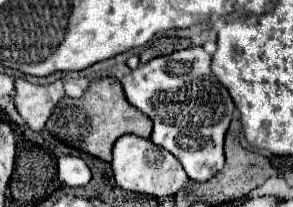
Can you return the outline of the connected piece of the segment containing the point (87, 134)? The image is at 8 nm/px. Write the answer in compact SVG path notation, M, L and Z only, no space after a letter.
M101 78L91 82L81 98L63 98L47 120L47 130L61 142L79 148L91 156L97 156L105 162L111 162L111 148L119 136L135 134L149 138L151 128L151 120L125 100L121 84L113 78Z

